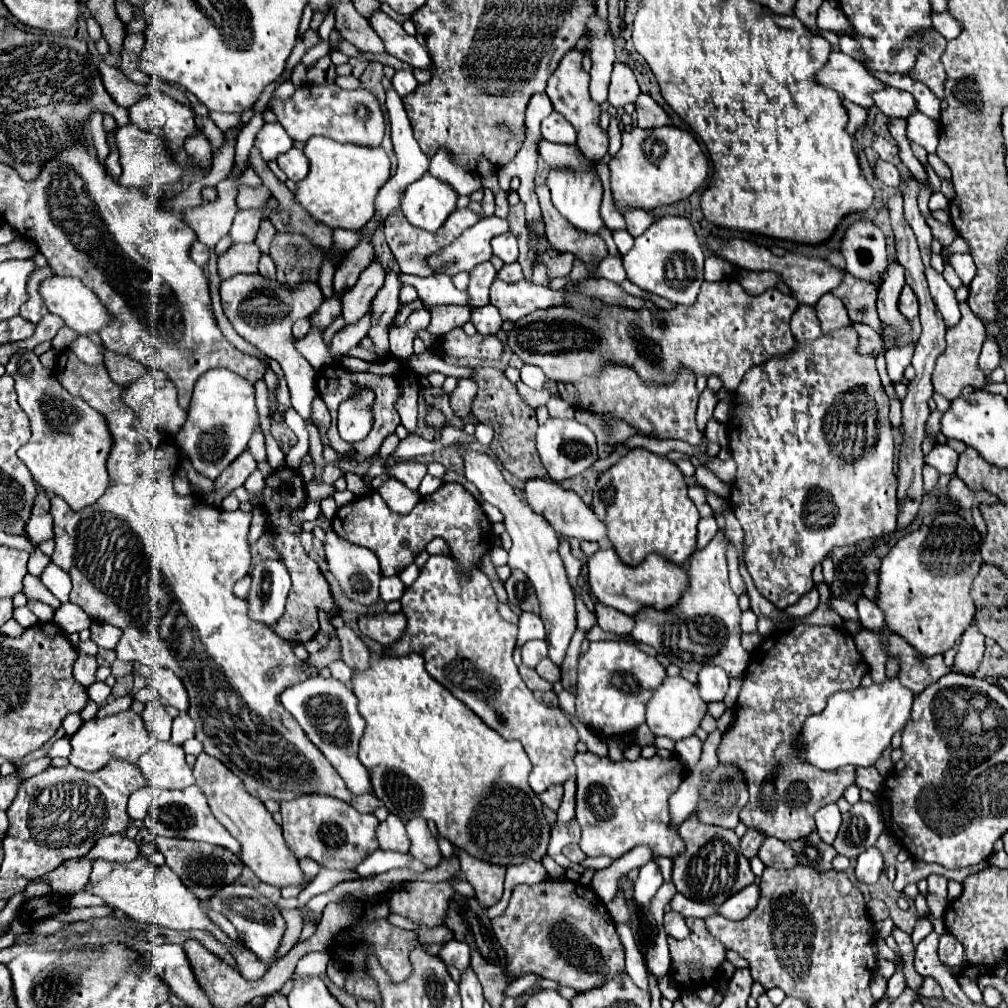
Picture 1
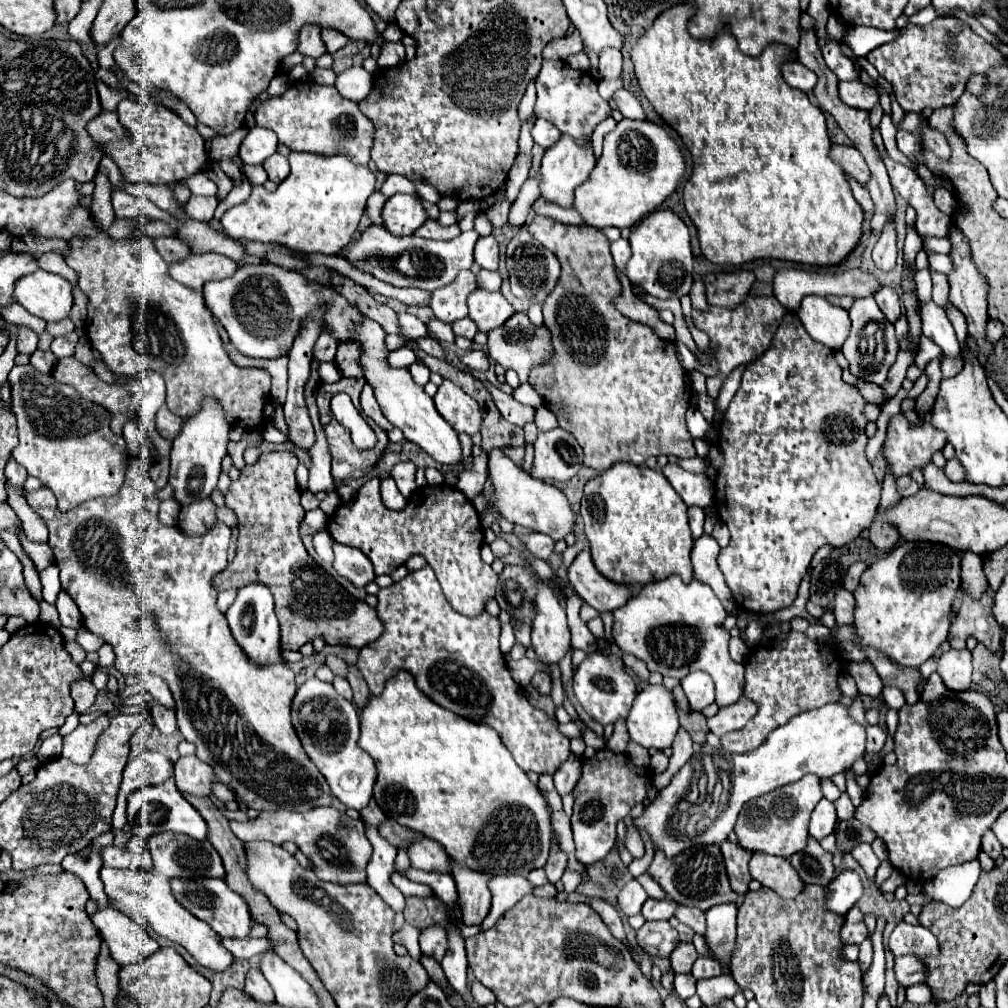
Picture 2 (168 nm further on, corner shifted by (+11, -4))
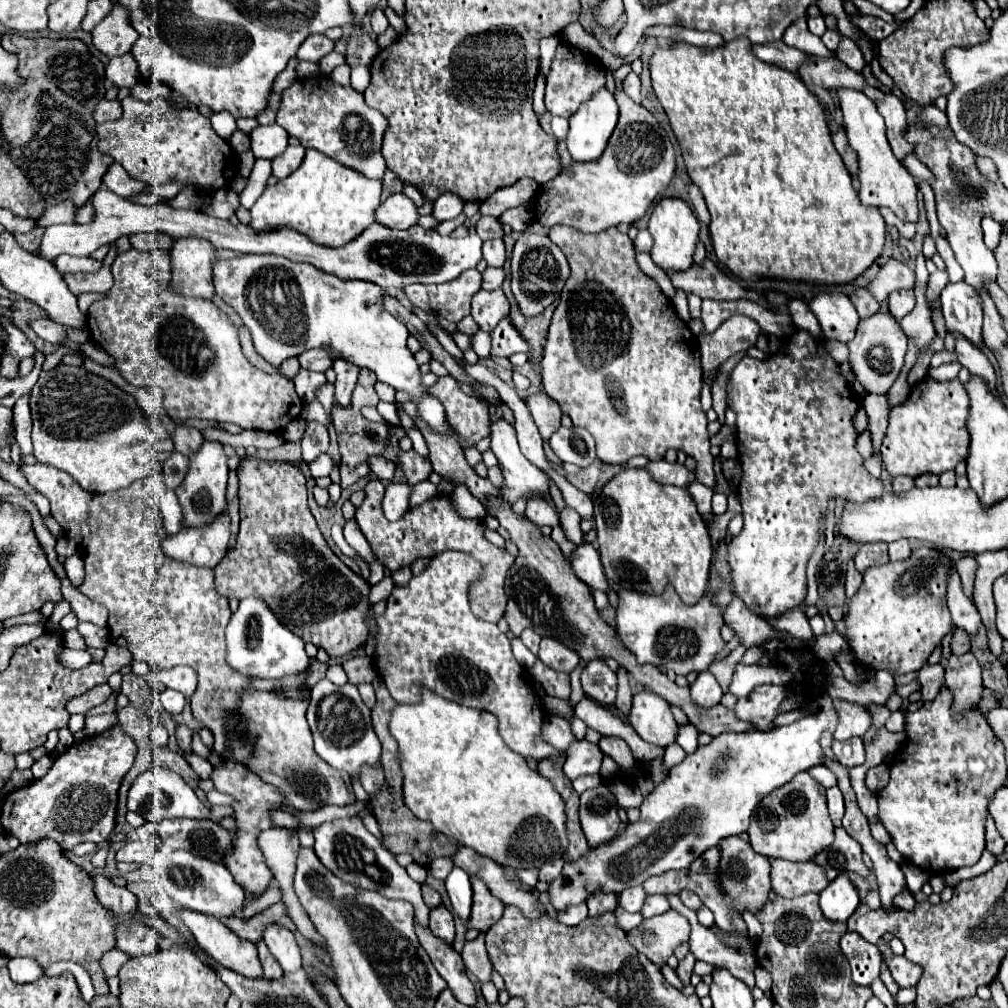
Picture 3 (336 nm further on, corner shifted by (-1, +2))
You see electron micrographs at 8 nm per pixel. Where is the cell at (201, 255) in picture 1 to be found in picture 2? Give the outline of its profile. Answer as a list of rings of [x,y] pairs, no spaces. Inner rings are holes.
[[[156,237],[154,239],[154,247],[164,257],[166,263],[180,261],[190,253],[190,249],[186,245],[182,245],[182,241],[178,241],[174,237]]]

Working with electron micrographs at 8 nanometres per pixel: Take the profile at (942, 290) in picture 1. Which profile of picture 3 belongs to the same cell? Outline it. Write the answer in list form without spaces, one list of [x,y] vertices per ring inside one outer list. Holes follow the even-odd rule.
[[[948,331],[950,335],[954,335],[956,339],[956,357],[958,361],[972,373],[972,375],[980,375],[982,379],[988,381],[990,389],[996,391],[996,379],[994,379],[994,369],[990,365],[990,361],[986,359],[986,355],[976,349],[968,339],[964,339],[962,333],[956,333],[956,331]]]

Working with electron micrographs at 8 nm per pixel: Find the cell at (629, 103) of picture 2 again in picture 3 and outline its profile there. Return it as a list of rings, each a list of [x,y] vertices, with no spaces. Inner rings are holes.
[[[628,73],[628,77],[626,77],[624,83],[622,83],[622,89],[624,89],[624,93],[626,93],[634,103],[640,103],[640,101],[642,101],[642,99],[640,99],[640,79],[638,79],[638,75]]]

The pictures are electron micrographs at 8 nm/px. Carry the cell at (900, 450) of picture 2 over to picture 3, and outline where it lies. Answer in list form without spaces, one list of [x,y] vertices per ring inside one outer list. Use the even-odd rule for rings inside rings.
[[[926,379],[914,385],[906,403],[892,409],[888,431],[882,441],[882,459],[890,475],[920,477],[924,473],[940,475],[942,471],[954,469],[958,461],[966,459],[968,453],[970,437],[966,431],[966,417],[968,395],[958,379],[942,383]],[[908,451],[916,451],[916,455],[910,457]]]

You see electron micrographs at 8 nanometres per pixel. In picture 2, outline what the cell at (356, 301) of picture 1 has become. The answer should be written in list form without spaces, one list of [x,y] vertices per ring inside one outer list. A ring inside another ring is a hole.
[[[322,333],[314,345],[314,351],[312,351],[312,357],[318,361],[318,363],[324,363],[324,361],[334,361],[334,355],[336,355],[336,347],[338,343],[328,335],[328,333]]]

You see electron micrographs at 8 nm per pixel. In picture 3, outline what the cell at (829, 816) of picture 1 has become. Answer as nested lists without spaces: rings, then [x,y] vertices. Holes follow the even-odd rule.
[[[830,787],[826,791],[828,797],[828,809],[830,809],[830,817],[832,821],[840,821],[844,817],[844,797],[840,793],[838,787]]]

